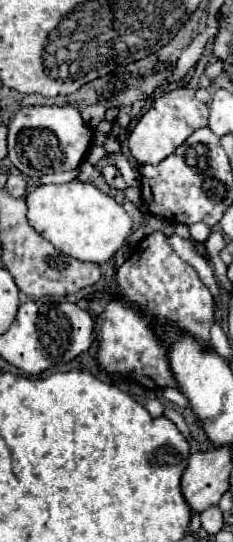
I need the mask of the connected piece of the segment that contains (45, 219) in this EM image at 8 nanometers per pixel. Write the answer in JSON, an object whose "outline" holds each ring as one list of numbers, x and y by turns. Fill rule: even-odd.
{"outline":[[67,182,67,184,43,184,27,194,27,218,29,224,63,254,77,258,81,262,107,262,127,240,131,232,131,218,121,204,117,204,109,194,99,192,87,182]]}

